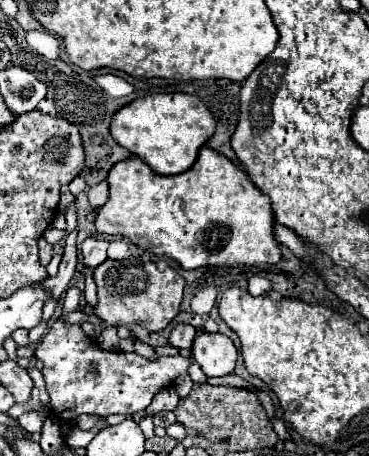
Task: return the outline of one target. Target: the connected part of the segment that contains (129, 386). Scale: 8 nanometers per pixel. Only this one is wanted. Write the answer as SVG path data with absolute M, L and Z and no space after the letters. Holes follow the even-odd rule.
M62 317L52 323L48 335L38 343L36 359L44 363L42 373L46 379L46 391L52 397L50 409L60 421L74 421L82 413L108 417L112 413L132 415L144 411L154 395L160 389L170 387L190 365L190 359L182 355L148 361L138 353L104 351L82 331L80 325L64 325ZM90 365L94 371L90 371Z

